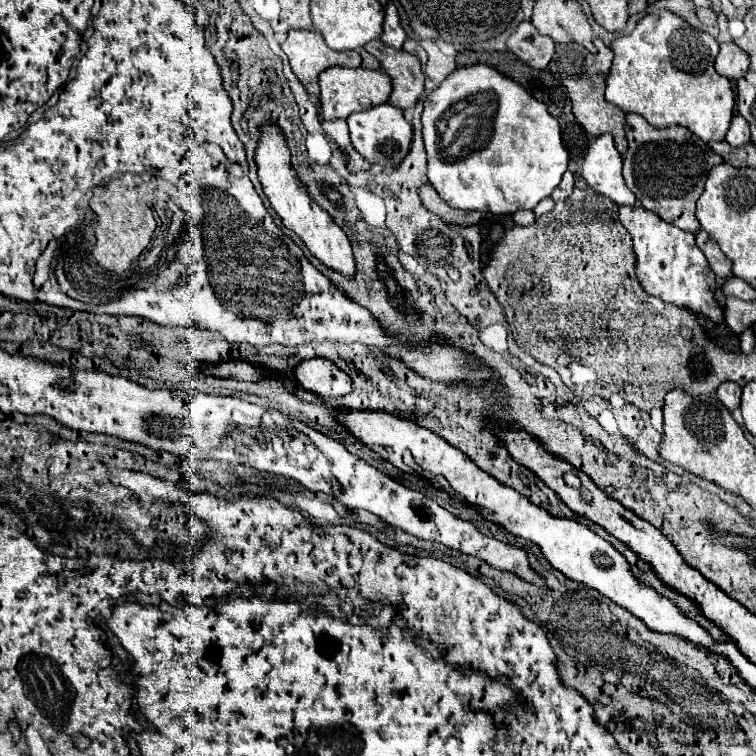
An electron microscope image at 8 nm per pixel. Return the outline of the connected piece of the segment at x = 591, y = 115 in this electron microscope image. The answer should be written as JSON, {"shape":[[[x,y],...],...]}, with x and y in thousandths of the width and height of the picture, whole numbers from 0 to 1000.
{"shape":[[[787,50],[787,61],[790,61],[790,69],[782,71],[776,63],[758,58],[758,56],[755,58],[737,58],[731,79],[726,85],[726,95],[750,116],[755,138],[758,138],[758,151],[761,151],[763,161],[774,169],[774,175],[784,177],[784,180],[806,175],[813,183],[816,198],[821,204],[827,204],[827,198],[829,198],[829,185],[827,185],[827,175],[824,175],[827,148],[821,148],[821,143],[816,143],[813,138],[806,138],[798,130],[800,103],[803,103],[803,95],[811,82],[811,69],[808,69],[808,63],[803,63],[798,58],[795,50]]]}

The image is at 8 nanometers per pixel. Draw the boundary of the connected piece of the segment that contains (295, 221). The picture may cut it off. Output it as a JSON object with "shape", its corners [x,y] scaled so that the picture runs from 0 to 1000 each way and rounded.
{"shape":[[[361,161],[345,164],[345,185],[340,185],[337,214],[340,214],[343,238],[348,243],[348,254],[356,262],[364,280],[372,286],[374,299],[388,304],[403,320],[409,333],[417,341],[422,341],[430,352],[448,357],[456,365],[467,362],[470,344],[467,344],[467,333],[464,333],[464,320],[462,320],[459,310],[443,296],[443,291],[406,257],[402,249],[396,246],[390,225],[385,221],[380,183],[369,164],[361,164]]]}

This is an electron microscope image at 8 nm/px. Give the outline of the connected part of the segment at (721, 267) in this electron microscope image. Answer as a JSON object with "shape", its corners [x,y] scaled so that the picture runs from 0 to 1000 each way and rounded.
{"shape":[[[930,304],[919,310],[919,323],[922,323],[922,328],[933,336],[940,357],[943,357],[951,368],[964,368],[964,365],[967,365],[967,347],[959,344],[959,339],[956,339],[956,333],[951,331],[951,325],[948,325],[943,317],[938,317],[938,312],[935,312]]]}

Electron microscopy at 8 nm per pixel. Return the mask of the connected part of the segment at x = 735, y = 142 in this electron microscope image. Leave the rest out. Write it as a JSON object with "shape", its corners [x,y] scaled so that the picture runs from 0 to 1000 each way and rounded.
{"shape":[[[975,151],[970,153],[959,185],[962,185],[967,193],[980,193],[980,190],[991,188],[991,164],[988,164],[988,159],[985,159],[983,153],[975,153]]]}

